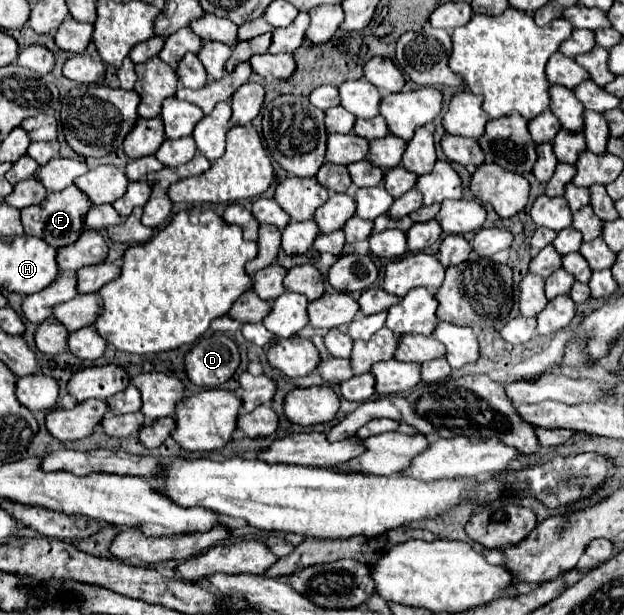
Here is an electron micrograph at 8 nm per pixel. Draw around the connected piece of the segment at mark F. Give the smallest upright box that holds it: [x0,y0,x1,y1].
[21,185,91,247]

